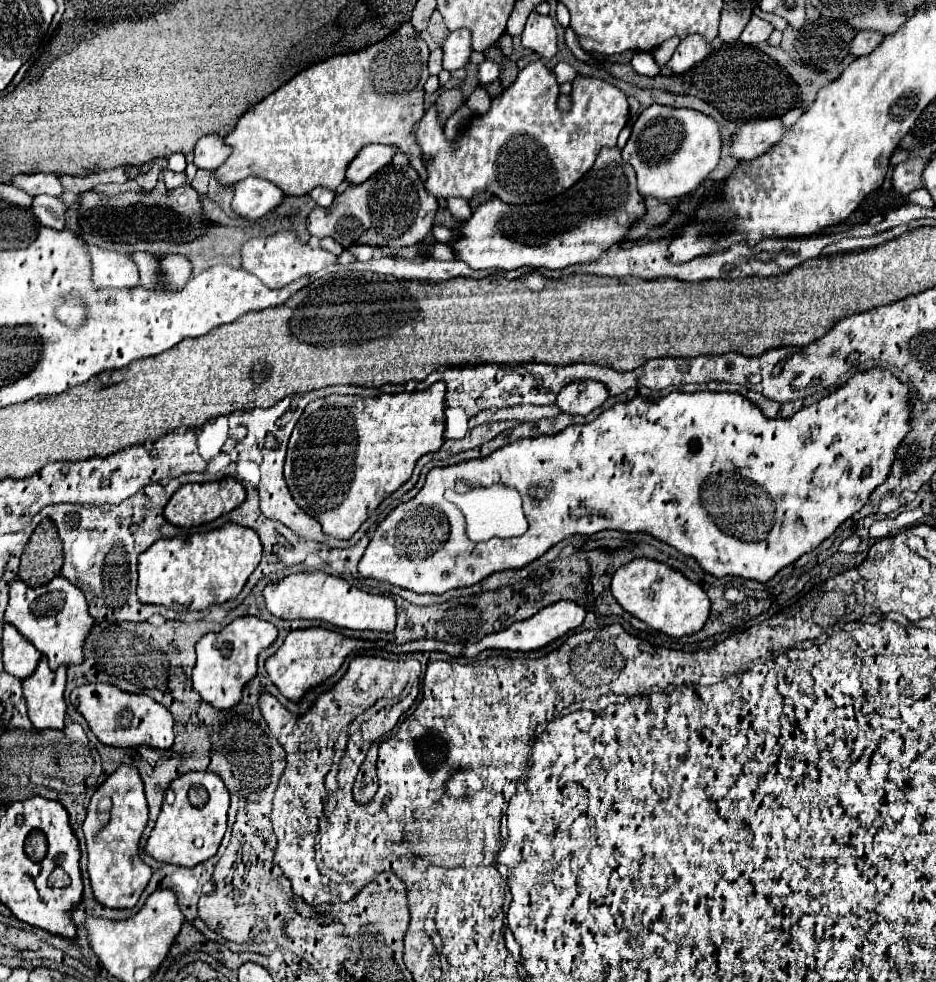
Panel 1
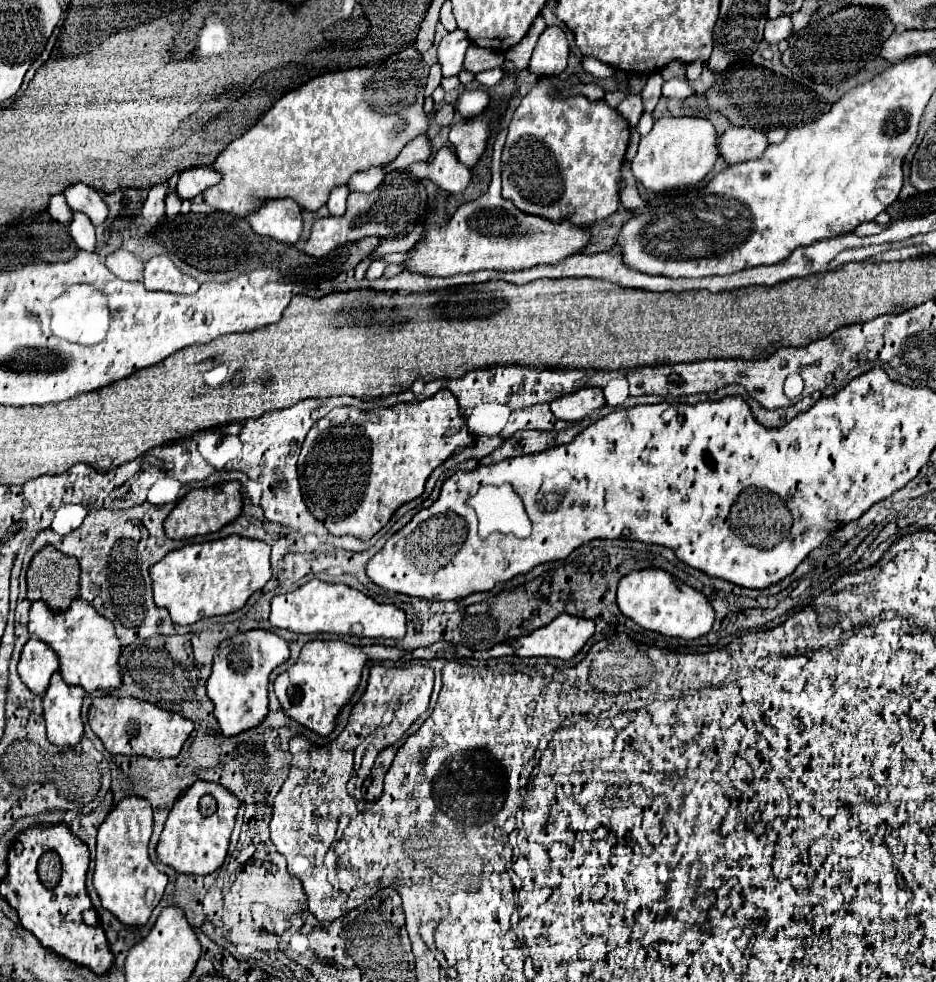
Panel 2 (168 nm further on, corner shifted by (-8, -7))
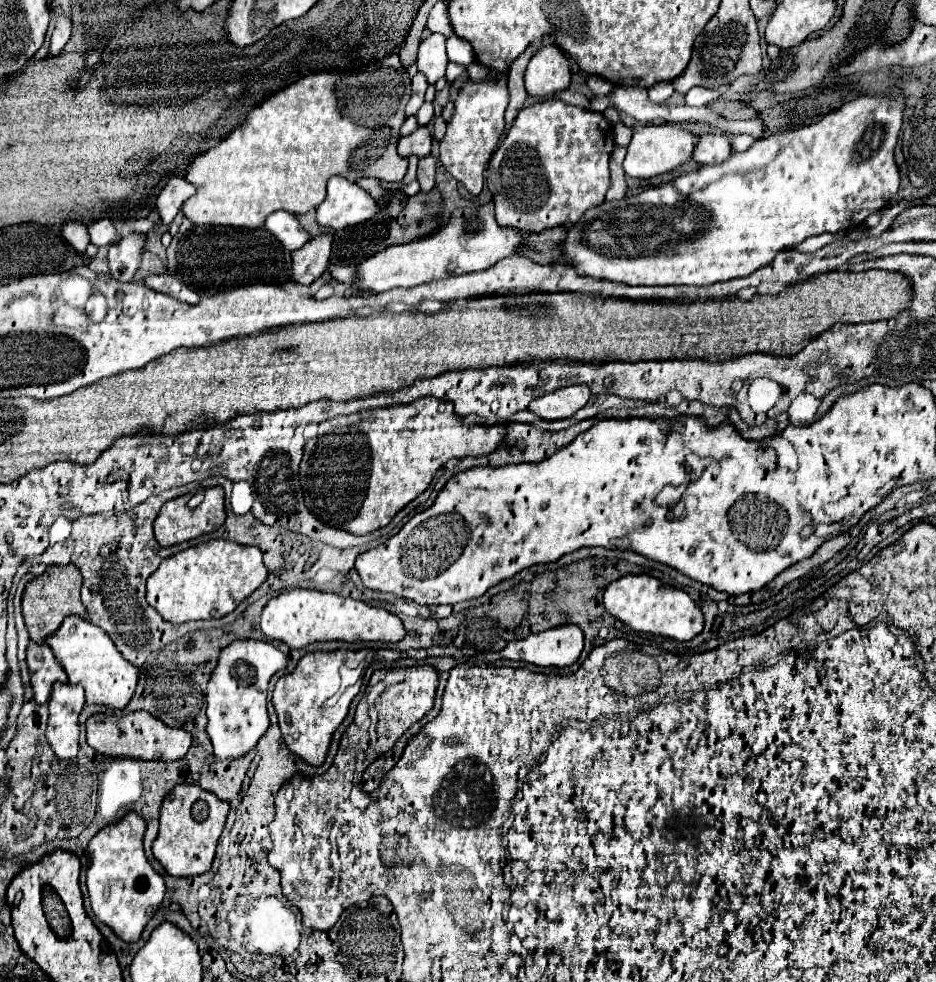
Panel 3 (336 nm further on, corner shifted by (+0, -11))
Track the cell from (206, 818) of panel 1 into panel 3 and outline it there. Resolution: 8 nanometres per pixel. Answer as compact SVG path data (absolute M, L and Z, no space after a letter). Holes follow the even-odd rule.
M177 784L161 804L161 826L159 836L153 842L153 856L161 862L171 876L197 876L211 868L215 858L215 846L223 832L229 804L215 798L215 794L199 788L197 784ZM195 800L205 800L209 804L209 818L205 822L195 822L191 818L191 806Z

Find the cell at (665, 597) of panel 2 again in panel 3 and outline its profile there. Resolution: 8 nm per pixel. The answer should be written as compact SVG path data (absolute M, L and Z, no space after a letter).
M627 574L611 582L605 588L603 602L611 616L625 622L629 628L637 632L651 632L673 640L691 640L703 630L703 612L691 600L691 596L647 574L639 574L639 576Z

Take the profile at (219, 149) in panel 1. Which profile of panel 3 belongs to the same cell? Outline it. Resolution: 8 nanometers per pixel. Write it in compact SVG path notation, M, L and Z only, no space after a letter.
M177 176L177 178L171 178L167 182L167 186L161 190L161 194L157 196L157 202L155 202L155 210L159 212L161 216L161 222L163 224L171 224L173 218L177 216L177 212L181 210L183 202L193 196L195 190L193 190L193 184L185 182L183 176Z

